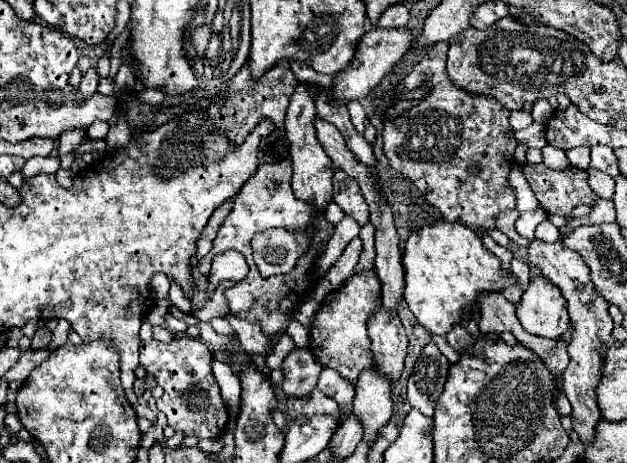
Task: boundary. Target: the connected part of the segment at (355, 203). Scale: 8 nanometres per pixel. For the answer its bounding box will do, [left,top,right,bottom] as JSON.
[333,170,369,226]

